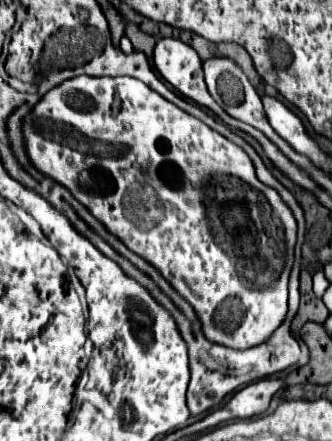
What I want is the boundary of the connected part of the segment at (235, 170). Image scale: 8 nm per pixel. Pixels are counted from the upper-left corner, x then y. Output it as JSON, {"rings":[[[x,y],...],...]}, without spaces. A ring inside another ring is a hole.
{"rings":[[[103,45],[103,53],[95,53],[95,57],[87,61],[87,65],[79,65],[75,73],[67,73],[67,79],[69,81],[63,81],[61,85],[51,89],[23,121],[29,159],[41,173],[55,179],[55,181],[47,179],[47,185],[41,185],[41,191],[51,203],[57,203],[57,199],[65,199],[73,205],[77,215],[85,213],[81,209],[85,205],[129,249],[133,249],[137,255],[153,263],[161,271],[161,275],[197,311],[201,321],[197,319],[195,311],[191,311],[189,303],[185,303],[177,295],[177,305],[187,313],[187,317],[193,323],[193,331],[199,341],[199,361],[203,361],[203,369],[191,369],[191,381],[187,391],[187,407],[191,415],[201,415],[209,411],[211,407],[219,405],[225,395],[237,391],[239,387],[245,387],[247,383],[253,383],[257,379],[263,379],[267,375],[273,375],[277,371],[295,365],[301,349],[299,343],[293,339],[289,325],[297,313],[299,295],[295,289],[291,289],[289,311],[287,311],[287,281],[293,265],[297,225],[289,207],[281,201],[281,197],[271,187],[263,185],[257,179],[255,167],[249,159],[253,157],[255,149],[239,135],[231,133],[229,127],[221,123],[217,117],[205,113],[199,105],[179,97],[161,79],[157,79],[145,53],[141,51],[133,51],[125,55],[113,45]],[[133,183],[153,187],[153,193],[157,195],[161,205],[161,217],[137,217],[141,225],[135,223],[137,221],[135,217],[125,217],[123,195]]]}

